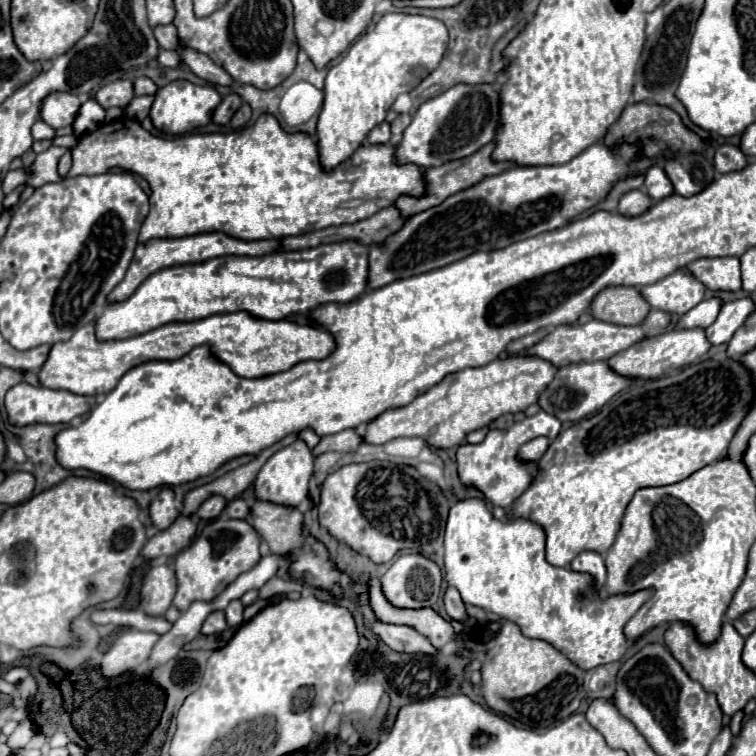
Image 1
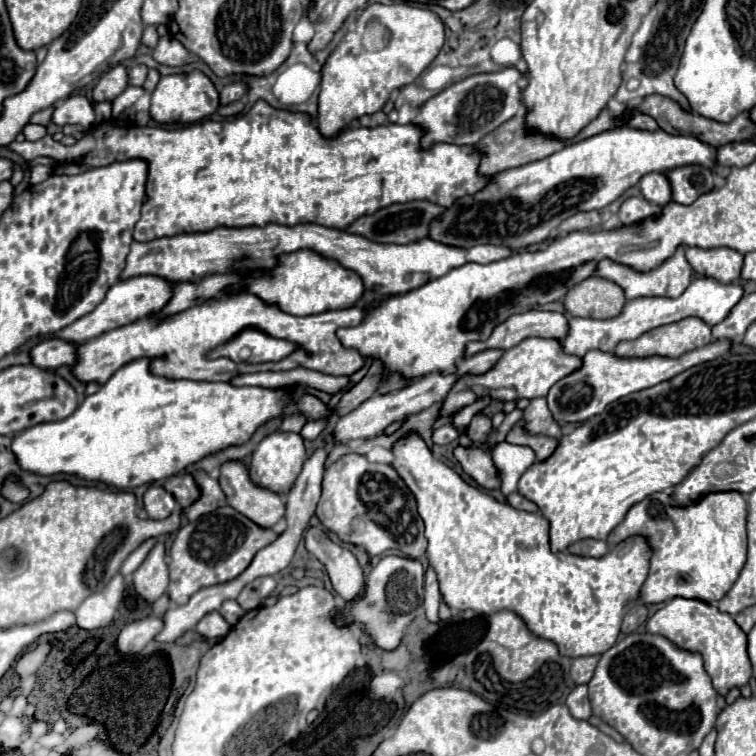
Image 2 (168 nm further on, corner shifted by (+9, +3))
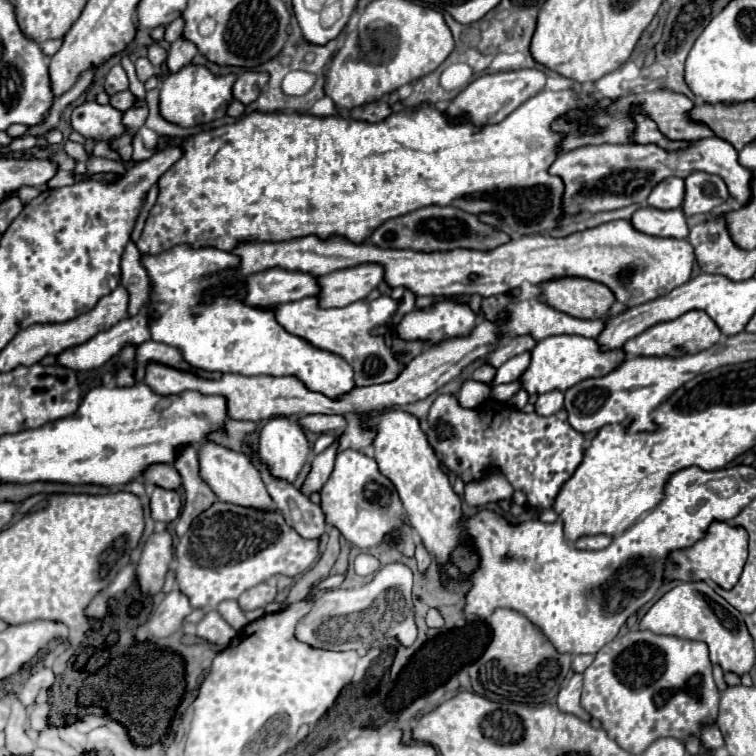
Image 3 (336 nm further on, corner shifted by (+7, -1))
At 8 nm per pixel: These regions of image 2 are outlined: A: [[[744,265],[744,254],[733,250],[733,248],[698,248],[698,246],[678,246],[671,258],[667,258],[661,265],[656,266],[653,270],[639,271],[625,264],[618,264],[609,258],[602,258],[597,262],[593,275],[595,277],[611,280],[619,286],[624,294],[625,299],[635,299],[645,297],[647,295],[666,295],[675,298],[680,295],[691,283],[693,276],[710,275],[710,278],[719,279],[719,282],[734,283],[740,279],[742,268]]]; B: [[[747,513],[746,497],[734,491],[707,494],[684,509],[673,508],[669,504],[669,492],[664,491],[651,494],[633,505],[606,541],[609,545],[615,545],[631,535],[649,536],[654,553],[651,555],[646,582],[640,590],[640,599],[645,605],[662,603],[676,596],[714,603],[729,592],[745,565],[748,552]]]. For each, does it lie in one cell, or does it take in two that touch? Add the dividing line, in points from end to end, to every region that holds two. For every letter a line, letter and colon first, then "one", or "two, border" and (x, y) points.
A: two, border (684, 247), (685, 259), (694, 273)
B: one

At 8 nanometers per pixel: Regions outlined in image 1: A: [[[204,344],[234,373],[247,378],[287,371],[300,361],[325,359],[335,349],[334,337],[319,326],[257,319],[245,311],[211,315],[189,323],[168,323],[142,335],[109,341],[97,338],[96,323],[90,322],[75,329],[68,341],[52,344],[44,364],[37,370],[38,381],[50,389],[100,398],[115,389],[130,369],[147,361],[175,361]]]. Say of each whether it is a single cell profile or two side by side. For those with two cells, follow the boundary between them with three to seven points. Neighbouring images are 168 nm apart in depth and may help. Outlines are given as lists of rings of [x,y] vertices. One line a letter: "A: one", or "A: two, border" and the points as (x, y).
A: one

